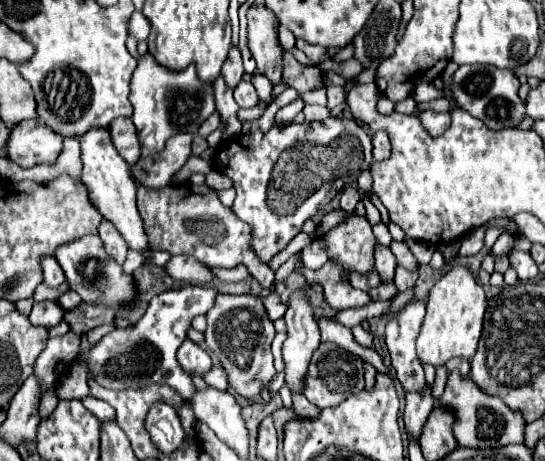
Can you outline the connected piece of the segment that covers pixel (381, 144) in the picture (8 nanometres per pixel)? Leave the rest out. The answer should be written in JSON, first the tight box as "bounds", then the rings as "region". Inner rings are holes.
{"bounds":[372,130,392,160],"region":[[[378,130],[374,136],[372,136],[372,142],[374,142],[374,150],[372,150],[372,154],[374,154],[374,160],[386,160],[392,152],[392,144],[390,144],[390,140],[388,140],[388,134],[384,132],[384,130]]]}

